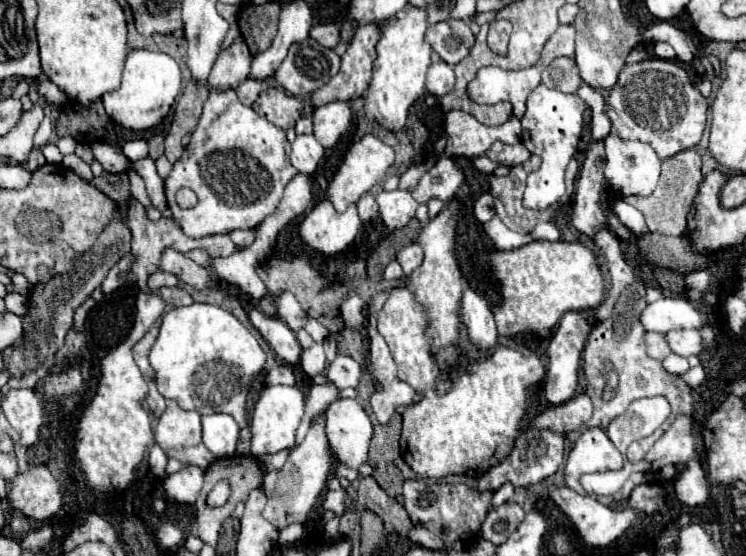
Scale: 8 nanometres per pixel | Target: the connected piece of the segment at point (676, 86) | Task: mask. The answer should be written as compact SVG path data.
M654 57L634 65L626 65L620 71L606 103L614 133L624 141L638 139L652 145L662 161L680 151L696 147L706 129L708 99L696 89L688 73L676 61Z

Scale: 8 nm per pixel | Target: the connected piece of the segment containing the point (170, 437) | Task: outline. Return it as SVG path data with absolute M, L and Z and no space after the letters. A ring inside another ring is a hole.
M168 401L168 407L156 425L154 441L168 457L178 459L184 465L208 469L208 465L216 459L204 447L200 433L200 415L196 411L180 409L176 401Z

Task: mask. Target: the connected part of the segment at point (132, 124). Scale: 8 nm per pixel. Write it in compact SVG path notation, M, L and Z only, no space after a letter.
M134 49L126 57L120 89L106 93L102 97L102 103L104 103L106 113L116 123L120 123L126 129L144 131L144 129L156 127L162 121L162 117L174 105L180 89L182 89L182 75L180 75L180 67L178 67L176 59L172 59L166 53L152 53L146 49Z

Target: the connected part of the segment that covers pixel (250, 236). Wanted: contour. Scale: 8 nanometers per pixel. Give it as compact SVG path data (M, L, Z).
M248 229L248 231L232 231L230 237L232 237L232 241L236 241L236 245L240 245L240 249L244 249L244 247L248 247L254 241L254 229Z

